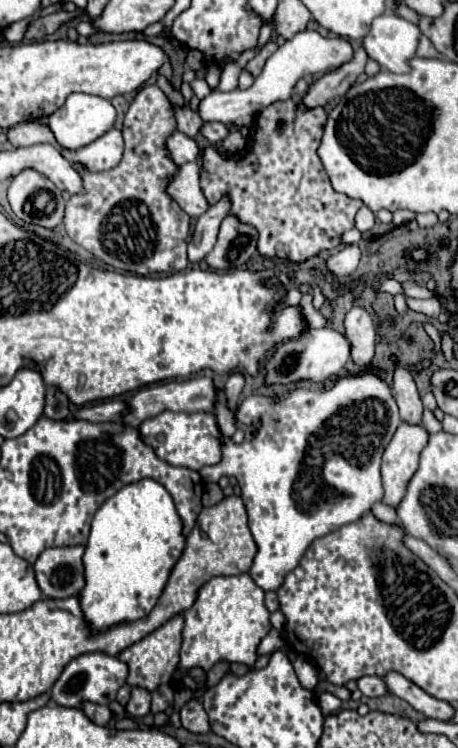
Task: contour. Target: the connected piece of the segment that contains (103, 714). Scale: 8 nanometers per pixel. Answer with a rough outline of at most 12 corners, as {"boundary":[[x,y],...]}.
{"boundary":[[95,705],[93,723],[107,725],[111,711],[107,705]]}

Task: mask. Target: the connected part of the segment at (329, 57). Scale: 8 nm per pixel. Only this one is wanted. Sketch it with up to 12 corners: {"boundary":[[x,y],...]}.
{"boundary":[[297,33],[265,63],[255,83],[199,101],[203,121],[249,125],[353,57],[345,39]]}

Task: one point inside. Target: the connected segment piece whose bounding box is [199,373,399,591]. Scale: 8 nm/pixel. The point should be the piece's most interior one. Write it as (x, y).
(313, 466)

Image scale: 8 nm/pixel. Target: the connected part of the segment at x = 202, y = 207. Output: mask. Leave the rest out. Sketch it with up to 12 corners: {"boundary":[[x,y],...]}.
{"boundary":[[181,165],[167,195],[191,217],[209,209],[199,165]]}

